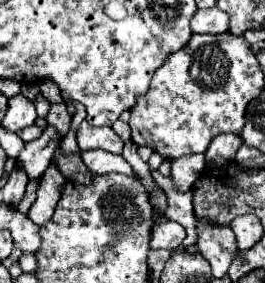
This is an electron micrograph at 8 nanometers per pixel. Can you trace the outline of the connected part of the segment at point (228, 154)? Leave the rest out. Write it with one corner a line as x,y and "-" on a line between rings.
222,134
218,138
214,138
214,142
210,142
208,150
206,150
206,166
210,168
218,168
224,166
228,162
234,160
236,150
242,146
242,140
238,134

